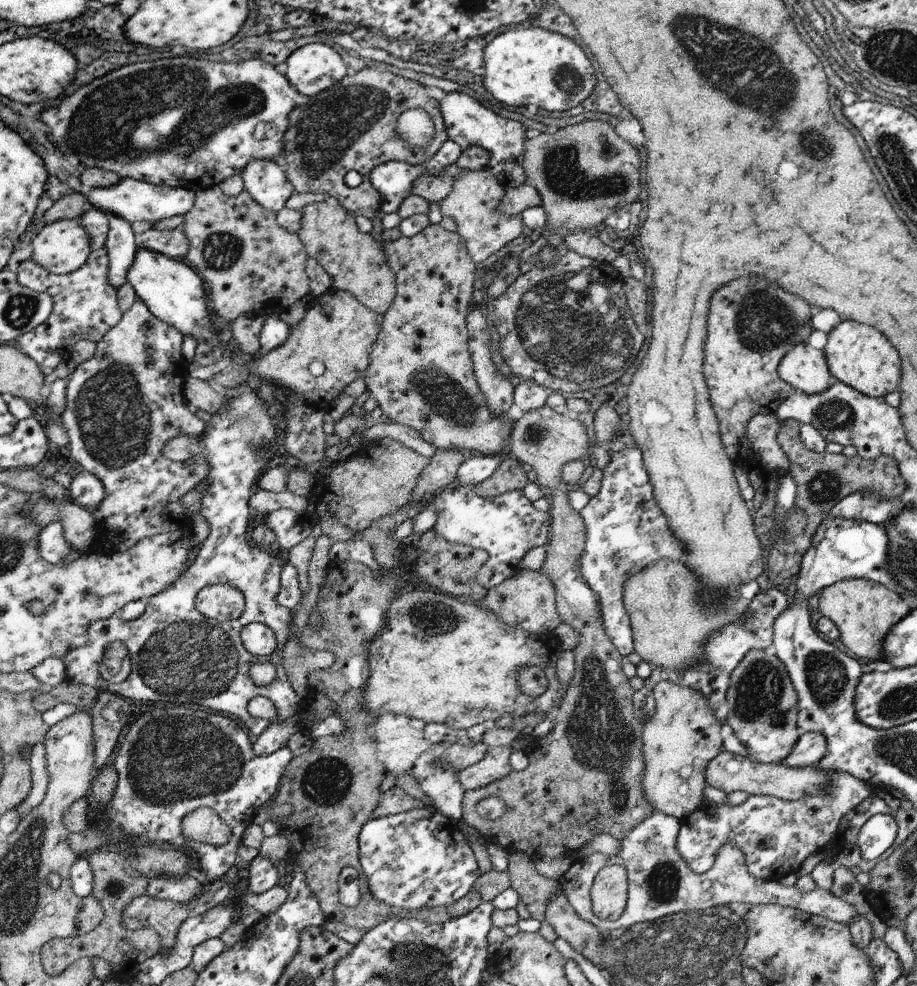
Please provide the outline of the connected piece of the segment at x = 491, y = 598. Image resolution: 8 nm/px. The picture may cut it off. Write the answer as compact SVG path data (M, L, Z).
M522 568L514 576L504 580L504 583L488 589L488 594L484 598L484 608L488 608L492 614L496 612L498 618L502 618L500 622L530 634L547 637L560 624L554 586L552 580L542 570Z

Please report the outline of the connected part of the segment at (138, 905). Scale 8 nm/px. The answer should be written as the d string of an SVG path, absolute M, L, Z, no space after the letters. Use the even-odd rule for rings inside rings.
M148 894L132 900L124 912L122 921L128 930L152 927L160 936L160 950L158 954L170 952L170 948L176 944L176 934L184 920L187 920L192 906L188 904L176 904L170 900L158 900L150 898Z

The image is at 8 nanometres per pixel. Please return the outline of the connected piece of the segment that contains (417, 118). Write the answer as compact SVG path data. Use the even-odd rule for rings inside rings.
M423 109L405 111L396 124L396 134L402 140L406 140L410 146L418 146L418 148L428 146L434 132L435 124L432 122L431 114Z

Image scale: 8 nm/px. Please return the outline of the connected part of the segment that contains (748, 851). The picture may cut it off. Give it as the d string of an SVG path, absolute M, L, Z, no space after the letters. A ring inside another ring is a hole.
M837 771L826 786L826 794L803 796L792 801L769 795L753 795L740 806L730 803L702 804L681 822L677 848L692 872L703 874L714 865L718 850L724 844L734 842L744 852L751 876L780 881L790 873L797 873L810 854L837 841L842 818L863 802L871 791L873 789L862 780L848 772Z

